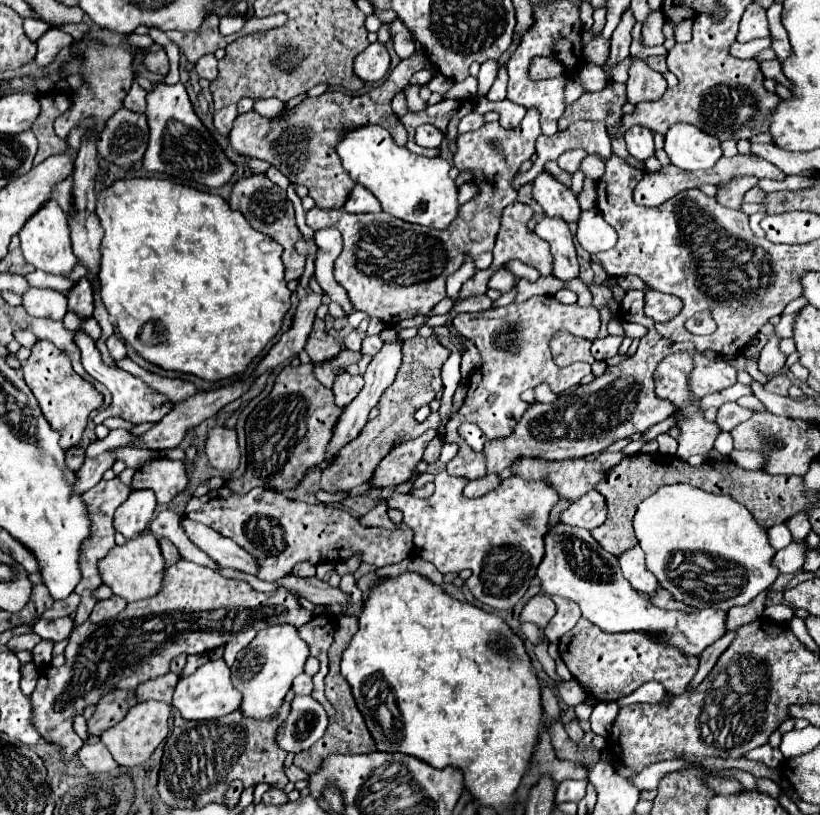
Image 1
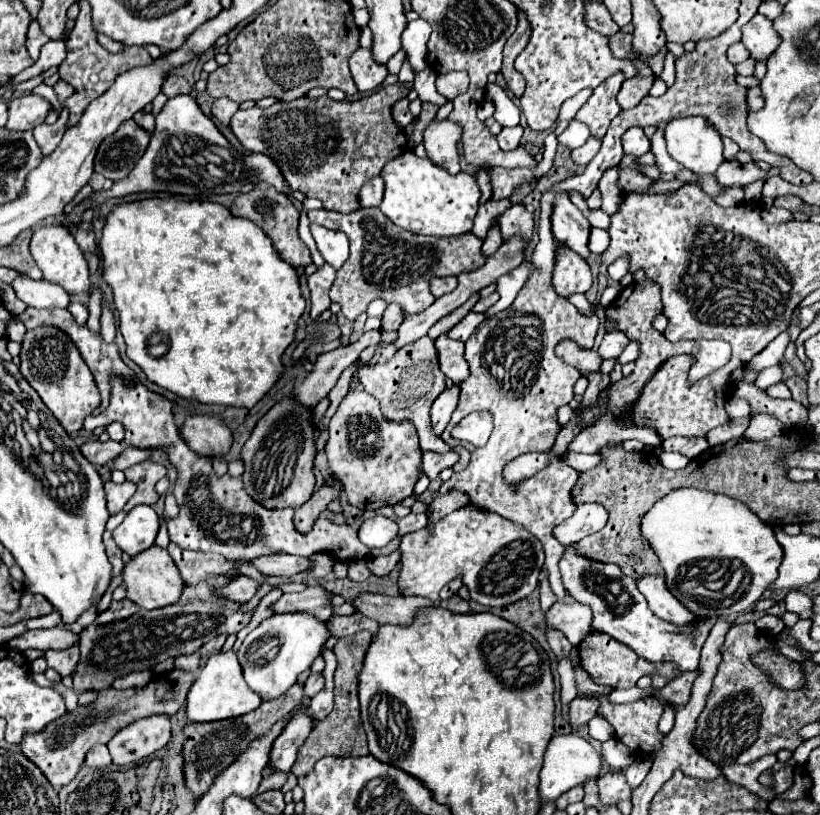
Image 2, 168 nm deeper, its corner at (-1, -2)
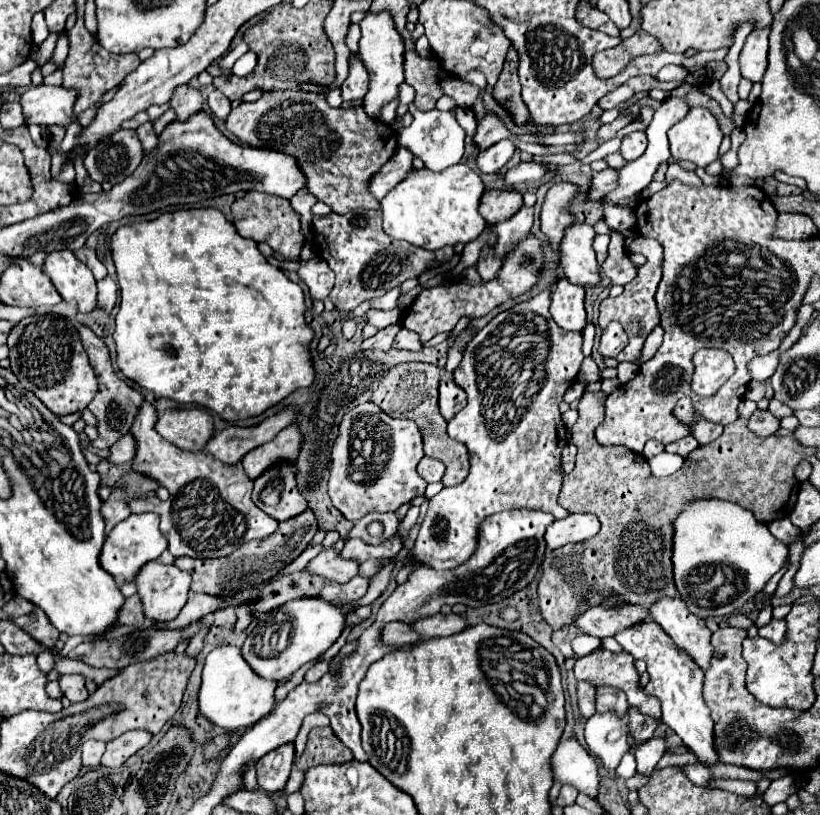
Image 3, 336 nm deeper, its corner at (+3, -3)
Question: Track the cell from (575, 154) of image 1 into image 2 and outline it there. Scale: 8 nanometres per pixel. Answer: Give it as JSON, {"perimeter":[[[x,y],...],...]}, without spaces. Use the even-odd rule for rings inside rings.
{"perimeter":[[[589,137],[589,139],[585,141],[585,145],[581,145],[581,147],[577,147],[577,149],[571,151],[571,161],[573,161],[577,167],[585,167],[585,165],[595,157],[595,153],[597,153],[599,147],[601,147],[601,141]]]}

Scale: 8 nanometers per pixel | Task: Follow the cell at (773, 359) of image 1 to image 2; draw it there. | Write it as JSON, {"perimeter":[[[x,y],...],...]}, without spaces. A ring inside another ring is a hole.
{"perimeter":[[[773,365],[773,367],[767,367],[767,369],[763,369],[763,371],[759,373],[759,377],[757,377],[757,387],[767,389],[769,385],[779,383],[781,379],[783,379],[783,367],[781,367],[781,365]]]}

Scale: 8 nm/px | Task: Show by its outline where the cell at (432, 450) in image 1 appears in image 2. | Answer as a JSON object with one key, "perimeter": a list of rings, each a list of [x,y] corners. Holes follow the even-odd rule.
{"perimeter":[[[423,451],[423,471],[429,479],[435,479],[445,467],[453,467],[457,463],[459,455],[455,451],[449,453],[433,453],[433,451]]]}

